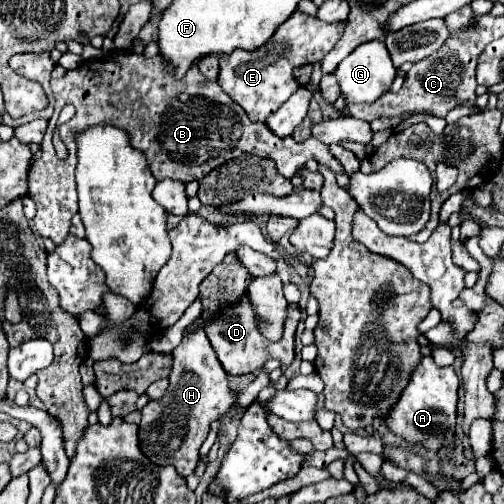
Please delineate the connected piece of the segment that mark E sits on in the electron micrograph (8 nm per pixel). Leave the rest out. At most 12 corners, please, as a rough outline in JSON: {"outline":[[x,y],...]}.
{"outline":[[295,11],[259,49],[221,55],[217,83],[251,121],[299,89],[343,25]]}

